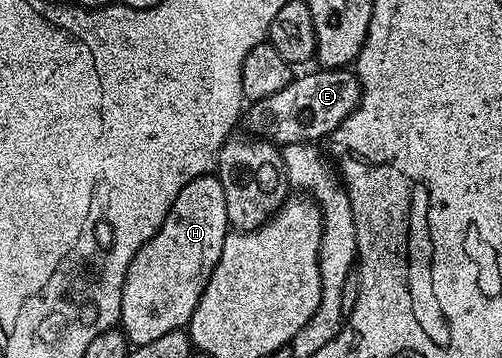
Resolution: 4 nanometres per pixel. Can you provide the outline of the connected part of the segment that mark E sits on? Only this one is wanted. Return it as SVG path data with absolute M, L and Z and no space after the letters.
M333 68L315 71L308 72L305 76L297 75L289 84L282 86L278 94L270 94L270 98L249 103L242 116L243 127L248 127L245 129L251 135L258 136L262 140L271 140L277 146L323 141L360 105L360 80L352 70Z

